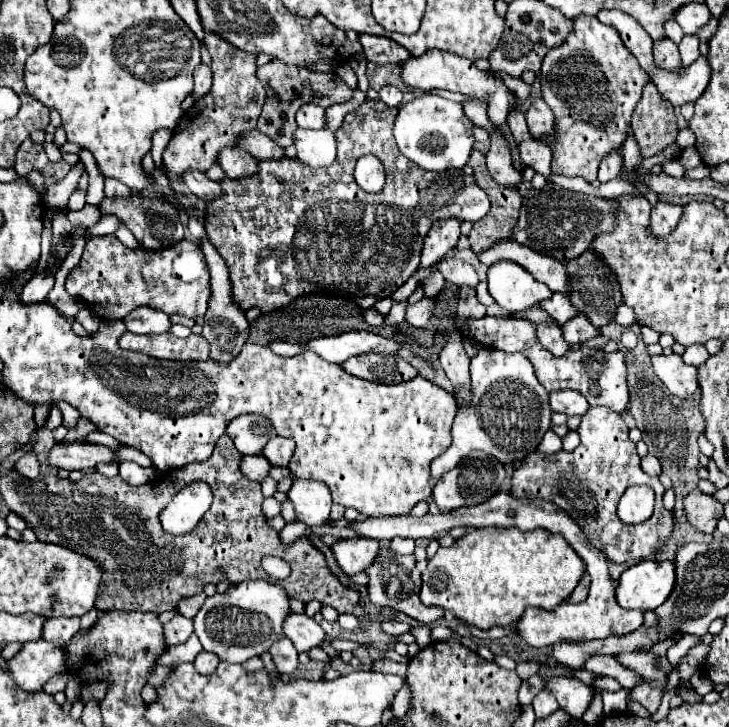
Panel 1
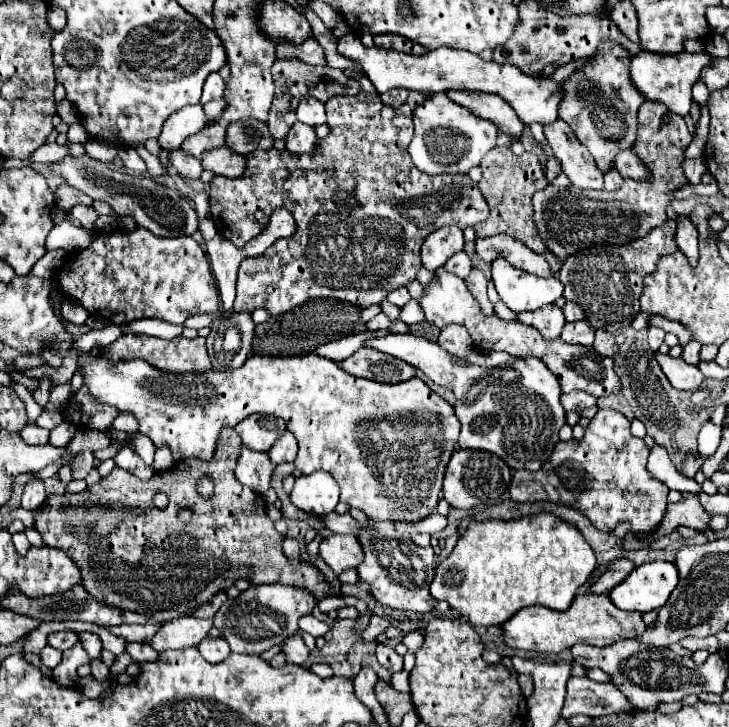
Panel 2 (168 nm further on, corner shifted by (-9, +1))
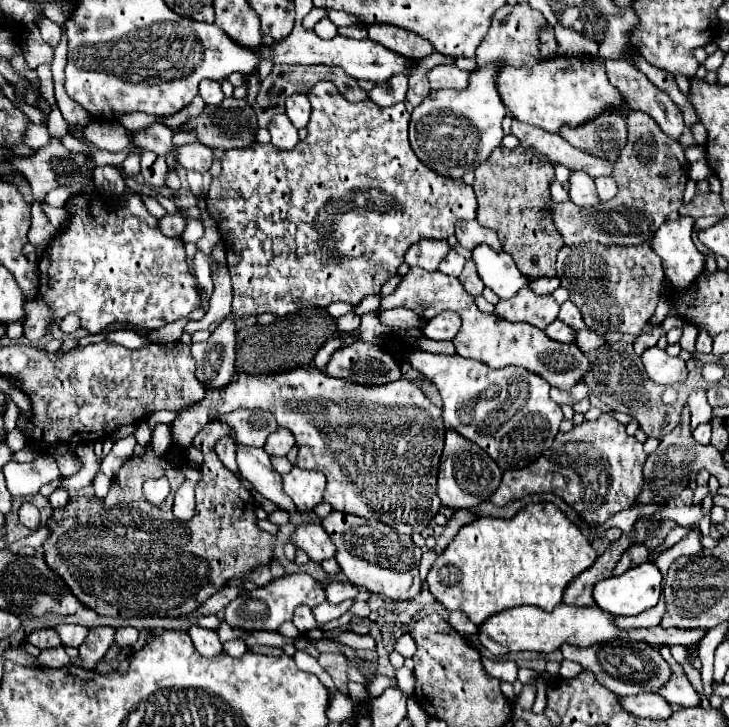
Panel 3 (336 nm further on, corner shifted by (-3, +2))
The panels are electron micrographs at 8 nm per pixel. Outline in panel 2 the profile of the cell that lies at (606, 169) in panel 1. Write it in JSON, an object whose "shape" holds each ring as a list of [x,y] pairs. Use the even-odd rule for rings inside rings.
{"shape":[[[617,170],[605,172],[605,184],[603,184],[605,190],[613,192],[613,190],[617,190],[621,184],[623,184],[623,178],[621,178],[621,174],[617,174]]]}

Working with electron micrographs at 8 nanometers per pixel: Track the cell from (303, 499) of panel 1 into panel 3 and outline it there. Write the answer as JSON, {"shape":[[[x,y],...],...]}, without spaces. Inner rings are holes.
{"shape":[[[297,465],[283,475],[283,489],[293,499],[299,511],[313,511],[325,493],[325,477],[319,471],[305,471]]]}

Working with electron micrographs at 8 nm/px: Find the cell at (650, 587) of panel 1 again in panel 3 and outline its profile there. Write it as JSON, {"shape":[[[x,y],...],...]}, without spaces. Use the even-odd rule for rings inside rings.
{"shape":[[[643,563],[619,577],[603,579],[593,589],[595,603],[611,615],[637,615],[657,605],[663,575],[655,563]]]}

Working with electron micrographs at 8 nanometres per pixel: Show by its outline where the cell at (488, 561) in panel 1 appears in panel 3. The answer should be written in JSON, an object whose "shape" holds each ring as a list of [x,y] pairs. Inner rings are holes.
{"shape":[[[537,503],[523,507],[511,519],[479,517],[473,523],[461,527],[455,539],[429,569],[427,587],[445,609],[459,609],[469,617],[469,621],[473,621],[475,625],[483,625],[489,617],[519,605],[535,605],[545,611],[553,611],[553,607],[561,603],[563,591],[569,581],[573,581],[579,573],[591,567],[595,559],[597,553],[591,547],[591,541],[583,537],[579,527],[569,521],[557,505]]]}

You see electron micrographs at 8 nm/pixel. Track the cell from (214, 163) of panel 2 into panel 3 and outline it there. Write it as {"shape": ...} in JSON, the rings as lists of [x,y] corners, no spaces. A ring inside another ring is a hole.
{"shape":[[[191,143],[179,147],[179,165],[189,171],[205,173],[213,165],[213,151],[203,143]]]}

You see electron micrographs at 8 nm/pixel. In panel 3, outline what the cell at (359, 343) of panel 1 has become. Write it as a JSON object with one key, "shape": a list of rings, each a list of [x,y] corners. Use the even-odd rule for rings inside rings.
{"shape":[[[419,349],[409,353],[407,363],[439,389],[445,425],[461,437],[479,443],[503,471],[531,465],[553,445],[559,423],[563,421],[563,411],[549,397],[551,385],[543,377],[515,365],[491,369],[477,359]]]}

